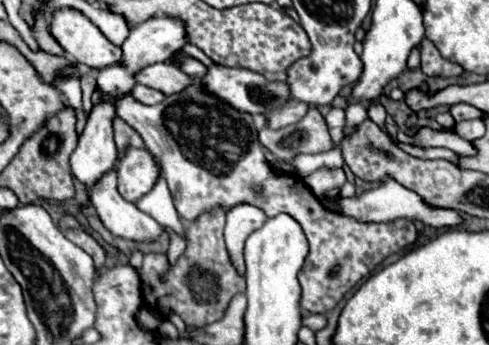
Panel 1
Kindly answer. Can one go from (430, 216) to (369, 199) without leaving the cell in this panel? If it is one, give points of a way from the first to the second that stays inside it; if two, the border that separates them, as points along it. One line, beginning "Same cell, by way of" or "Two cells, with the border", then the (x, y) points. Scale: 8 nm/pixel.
Same cell, by way of (400, 199)

